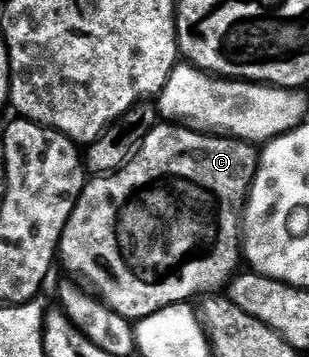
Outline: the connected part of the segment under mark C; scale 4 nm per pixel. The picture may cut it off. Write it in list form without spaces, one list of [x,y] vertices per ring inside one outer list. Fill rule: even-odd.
[[[158,124],[148,133],[146,140],[142,140],[140,149],[121,170],[85,181],[82,196],[78,204],[74,204],[74,212],[70,212],[70,220],[66,220],[66,228],[62,232],[58,255],[59,265],[61,267],[64,265],[64,270],[68,273],[65,275],[83,284],[104,305],[129,320],[139,320],[167,306],[187,303],[190,300],[188,298],[194,294],[198,296],[203,292],[219,291],[237,273],[236,265],[241,265],[242,262],[242,211],[252,187],[252,177],[256,174],[257,161],[257,147],[253,143],[244,142],[241,138],[206,134],[179,124]]]

